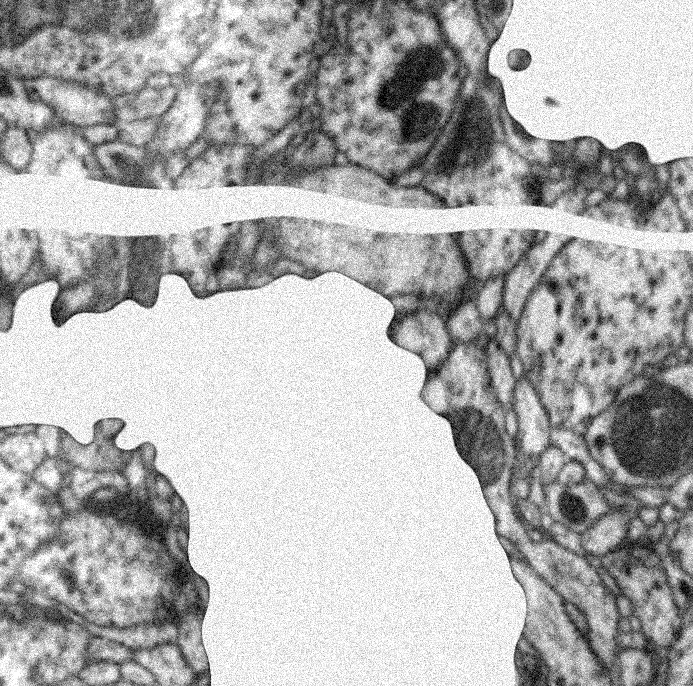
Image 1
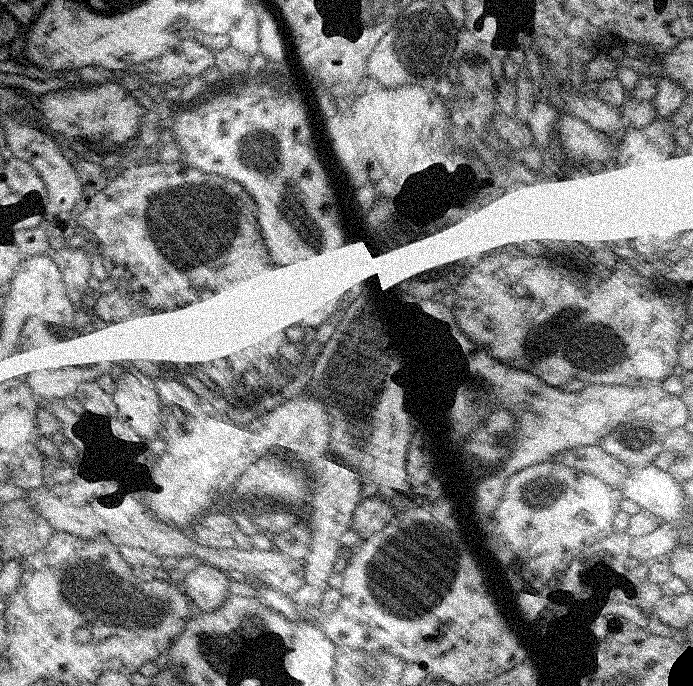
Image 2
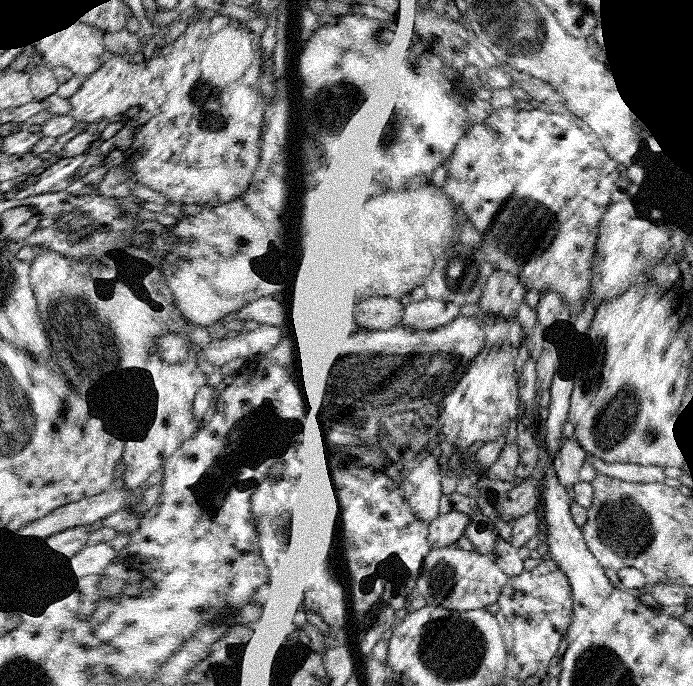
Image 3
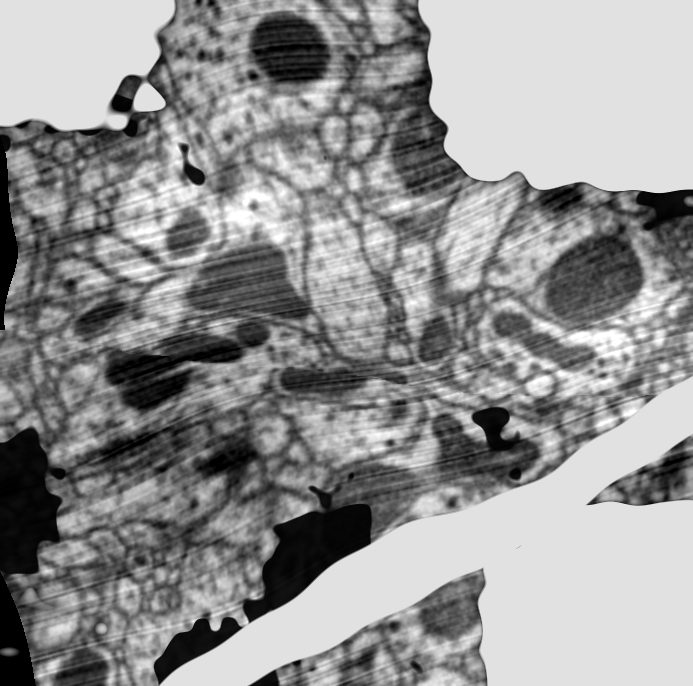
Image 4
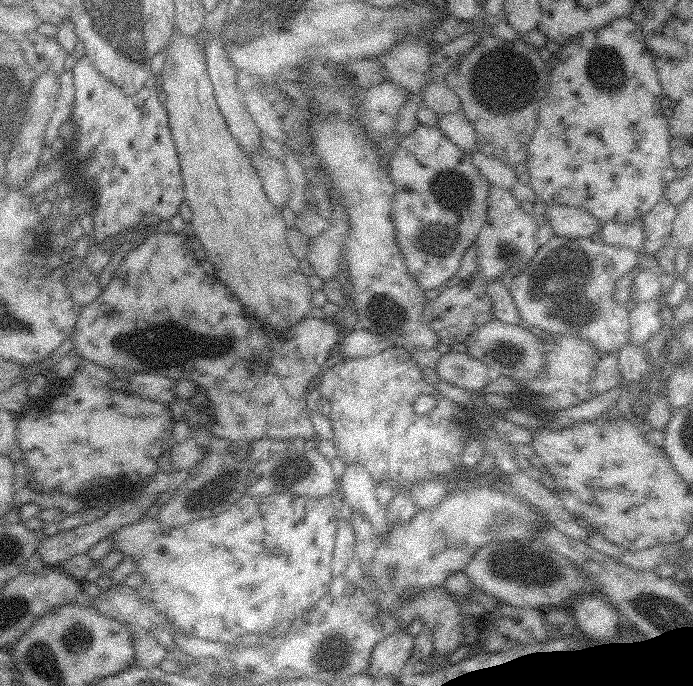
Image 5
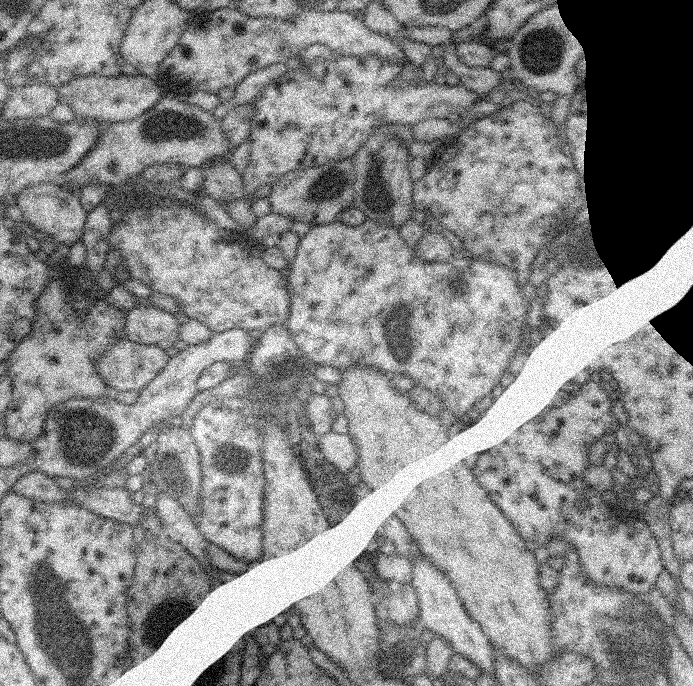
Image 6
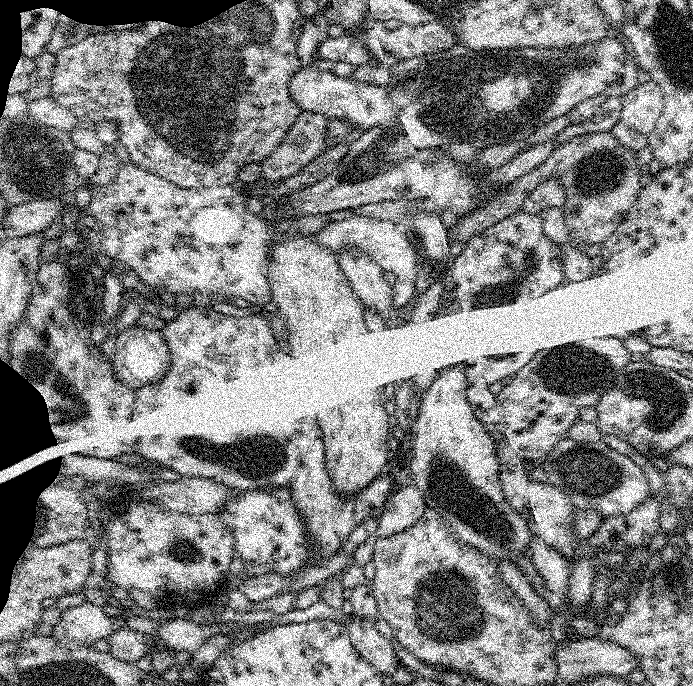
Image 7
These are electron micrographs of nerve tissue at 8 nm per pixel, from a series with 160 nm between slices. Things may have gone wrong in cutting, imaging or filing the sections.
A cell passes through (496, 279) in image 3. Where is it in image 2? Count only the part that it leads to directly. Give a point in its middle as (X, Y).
(369, 517)

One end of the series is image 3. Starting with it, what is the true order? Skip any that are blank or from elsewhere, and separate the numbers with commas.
3, 2, 4, 1, 7, 5, 6

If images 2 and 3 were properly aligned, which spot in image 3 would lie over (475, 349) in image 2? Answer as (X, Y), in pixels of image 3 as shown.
(256, 177)

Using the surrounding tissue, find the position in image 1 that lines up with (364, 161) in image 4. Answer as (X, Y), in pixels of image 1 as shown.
(489, 369)

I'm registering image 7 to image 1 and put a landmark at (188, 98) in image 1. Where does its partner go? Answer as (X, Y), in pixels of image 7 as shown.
(249, 199)

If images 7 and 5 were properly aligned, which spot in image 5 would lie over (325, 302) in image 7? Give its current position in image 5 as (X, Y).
(226, 197)

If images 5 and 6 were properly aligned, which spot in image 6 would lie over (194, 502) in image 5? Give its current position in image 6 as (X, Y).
(387, 148)

